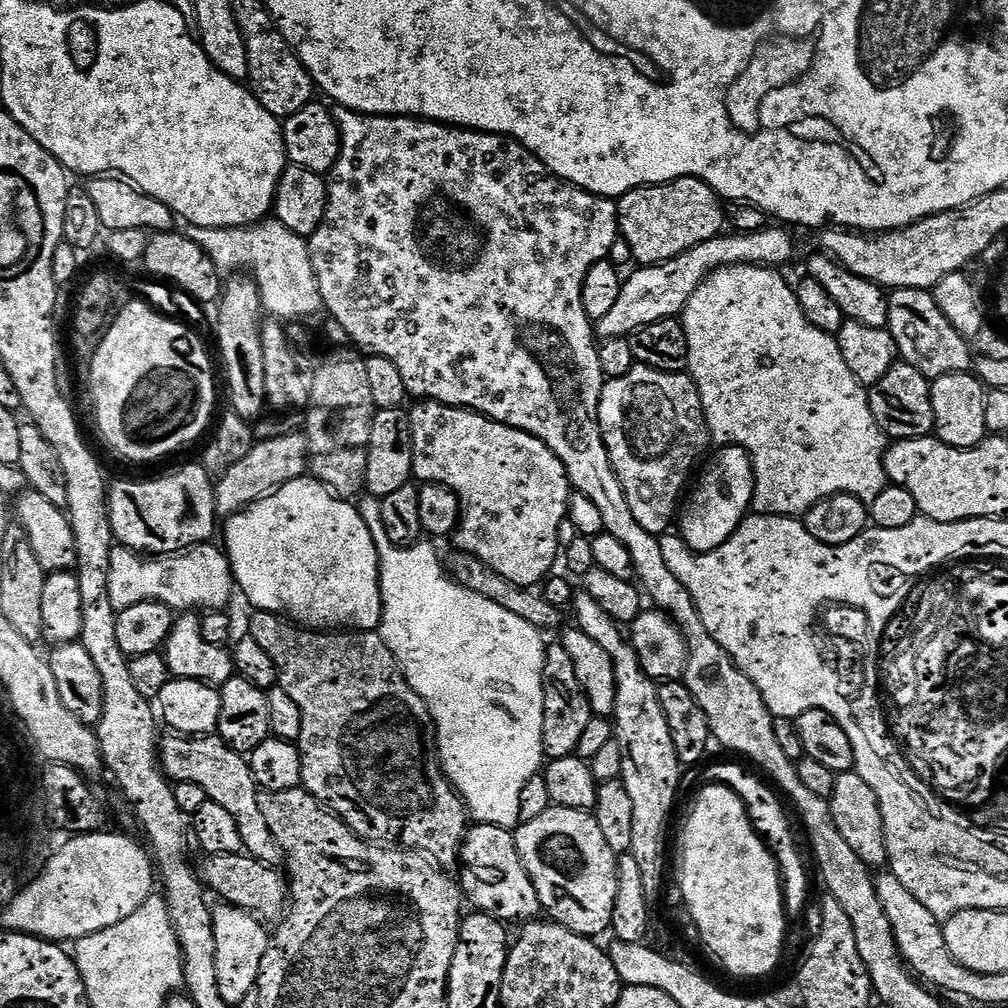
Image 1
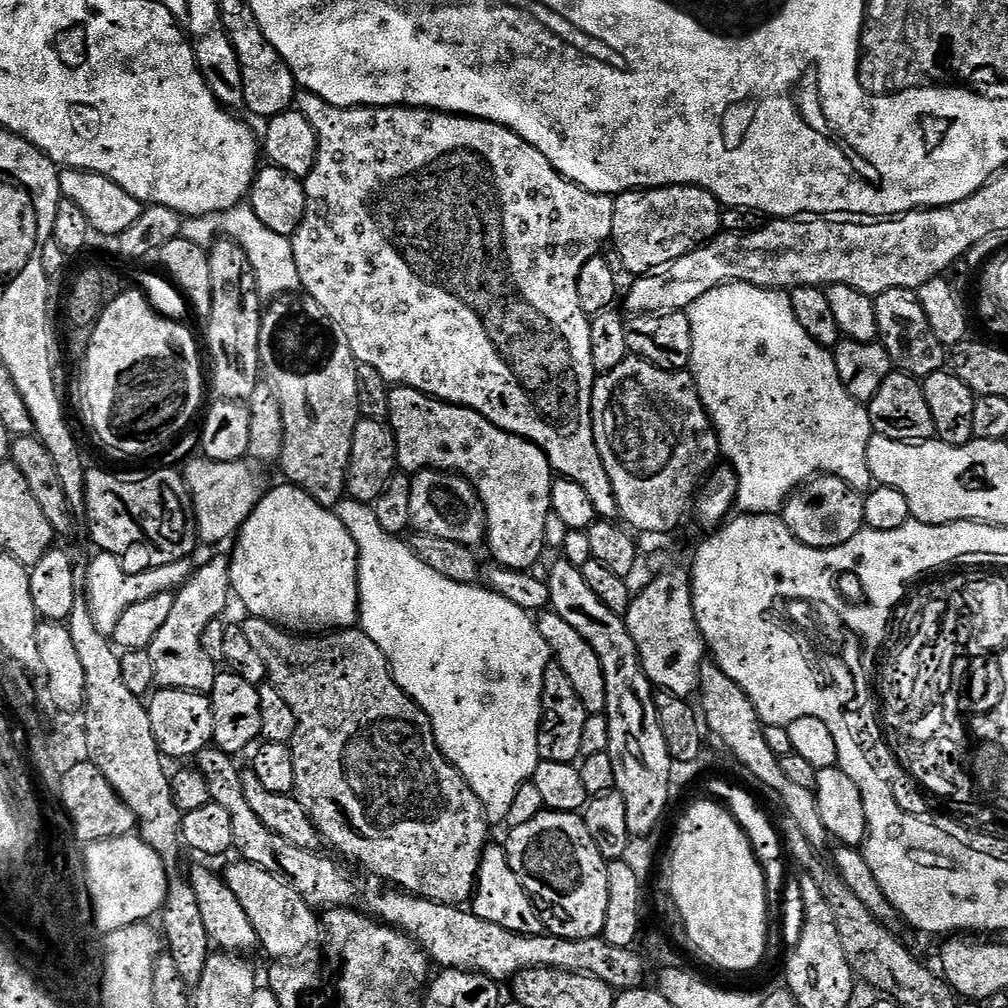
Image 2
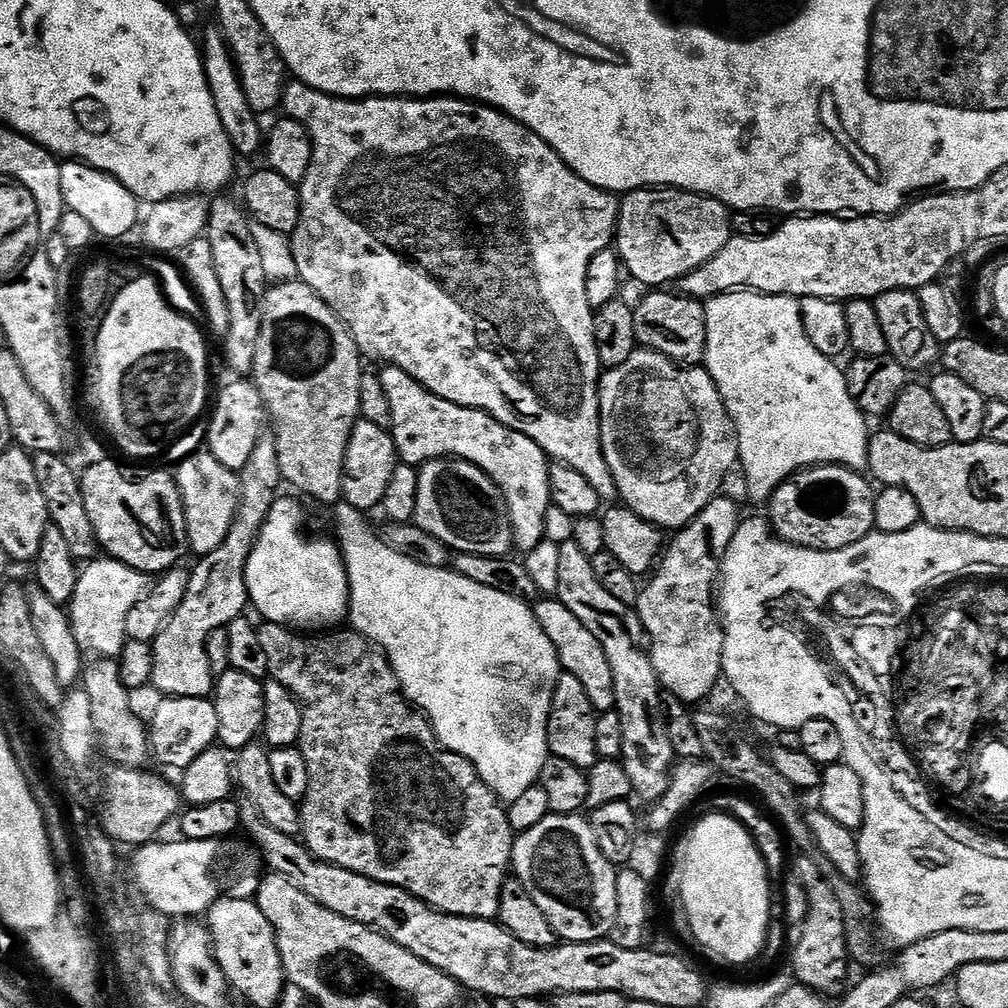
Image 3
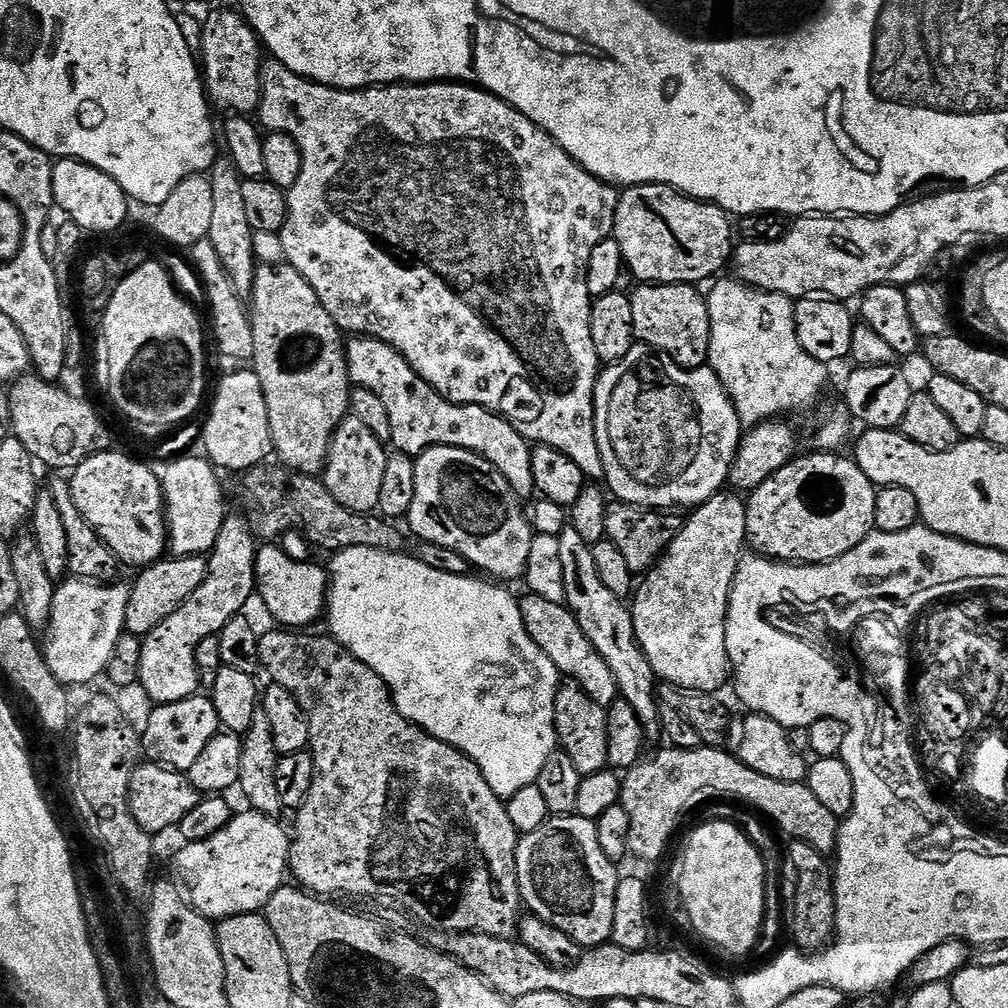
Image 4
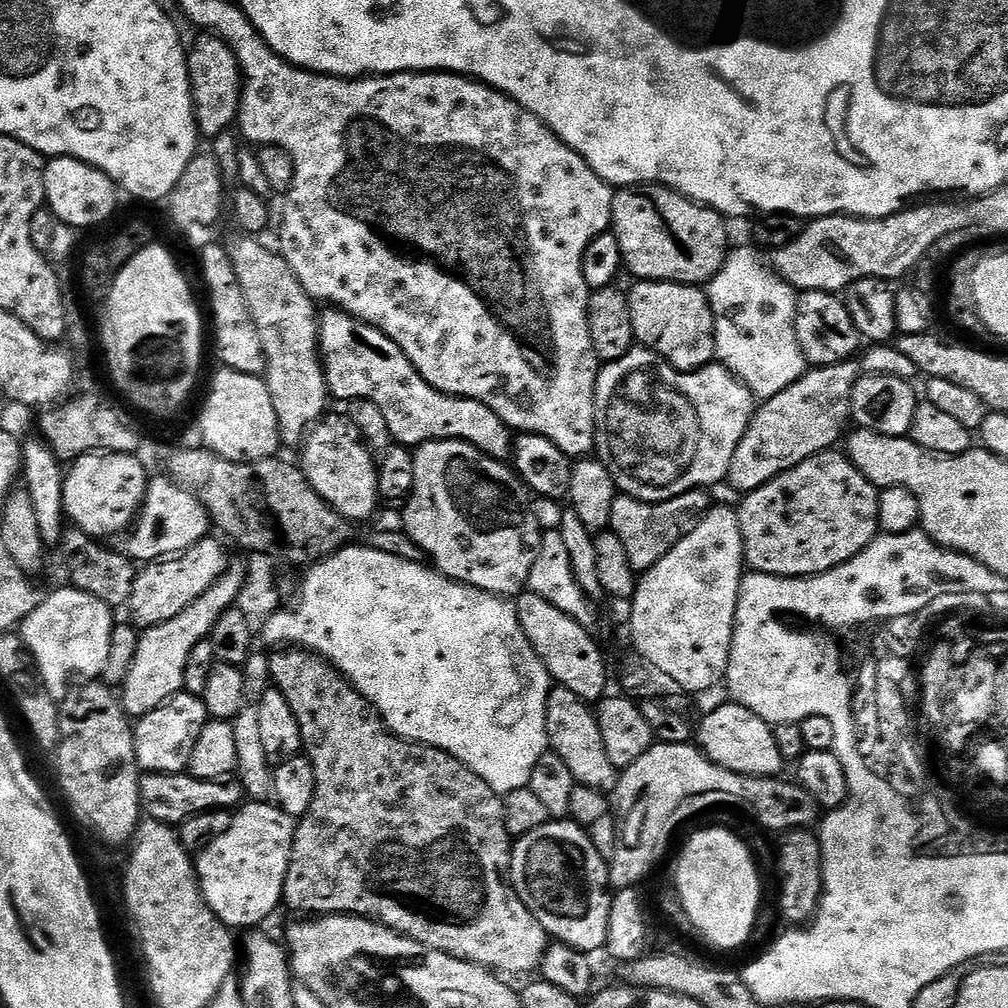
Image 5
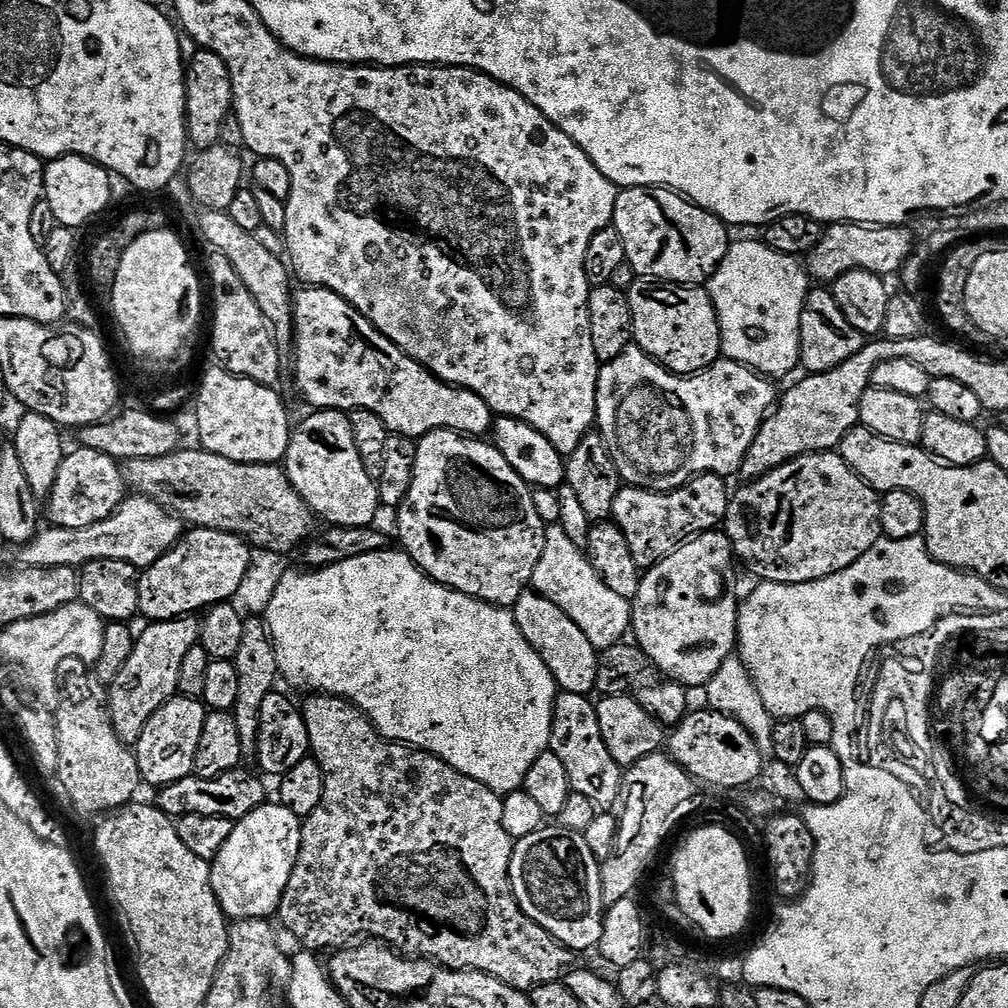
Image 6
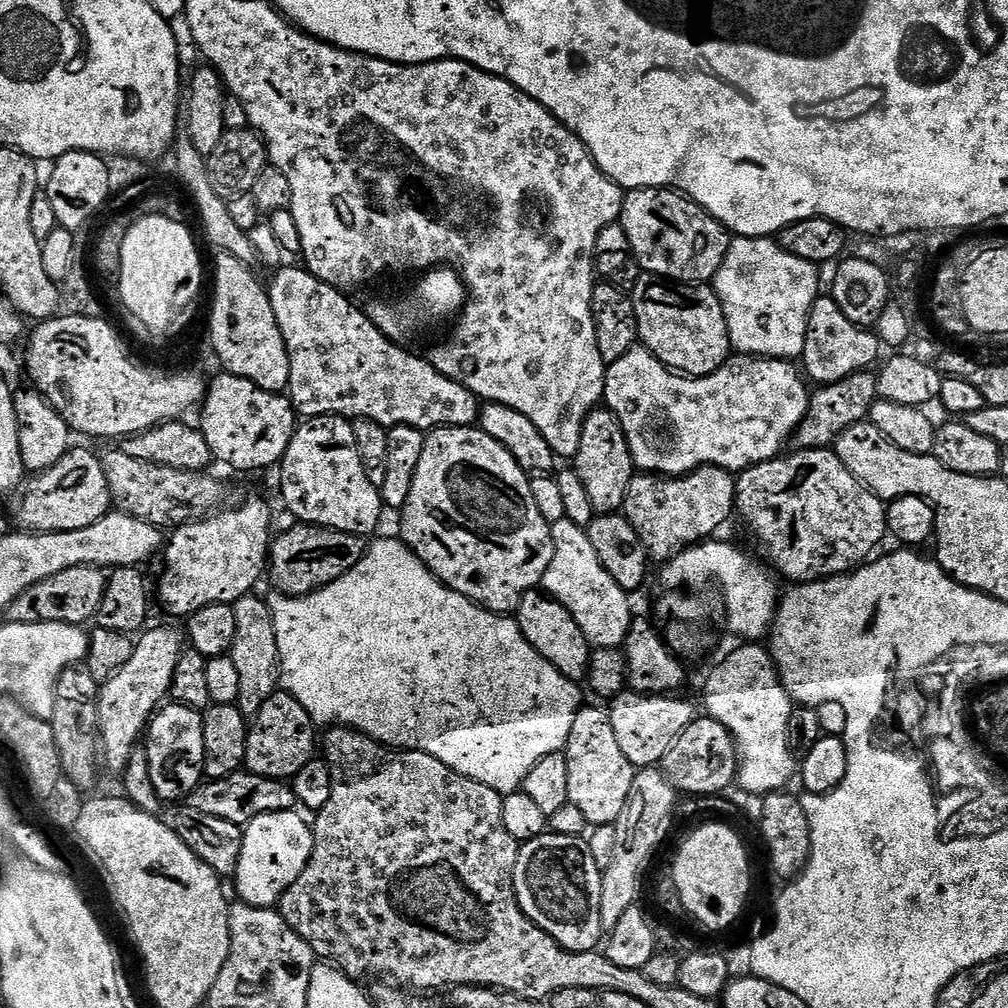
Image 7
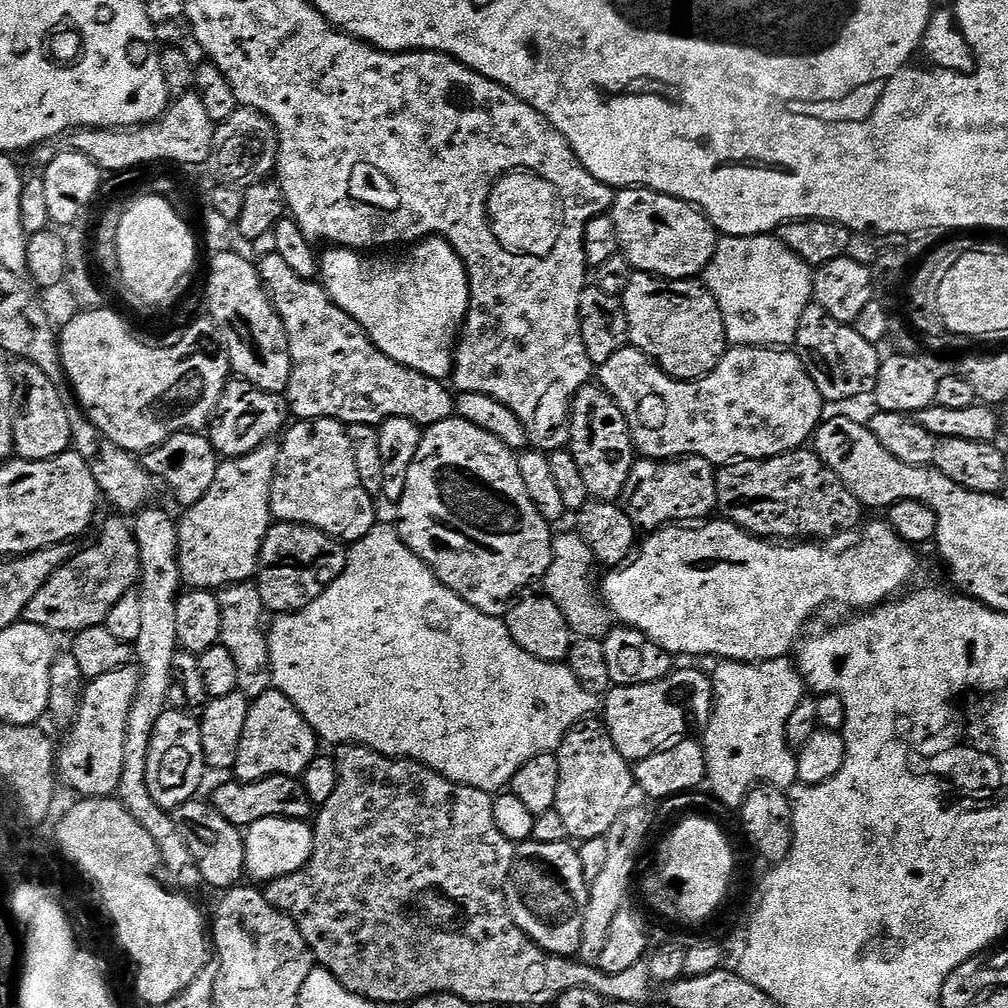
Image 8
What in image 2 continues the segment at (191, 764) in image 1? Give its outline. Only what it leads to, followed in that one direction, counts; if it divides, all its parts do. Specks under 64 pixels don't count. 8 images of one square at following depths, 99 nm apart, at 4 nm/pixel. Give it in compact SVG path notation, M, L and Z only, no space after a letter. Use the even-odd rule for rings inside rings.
M217 748L204 749L197 757L199 771L208 776L212 784L213 801L231 811L234 818L235 838L239 846L241 857L248 863L262 866L275 876L281 876L283 880L300 891L300 897L313 909L323 910L334 908L352 908L360 900L364 892L364 884L355 880L342 865L328 856L319 856L312 848L303 848L294 842L290 842L282 835L269 830L264 821L258 818L252 808L251 801L244 796L244 788L240 778L240 772L229 753Z

